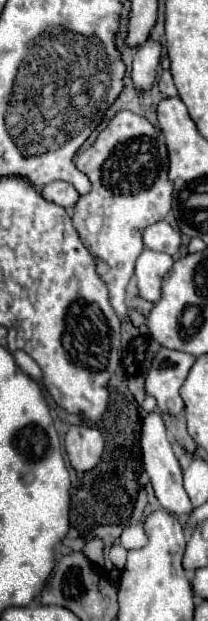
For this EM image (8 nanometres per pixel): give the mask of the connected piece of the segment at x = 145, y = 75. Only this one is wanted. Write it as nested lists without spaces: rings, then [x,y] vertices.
[[[147,39],[143,45],[137,47],[135,59],[133,59],[133,83],[139,91],[151,89],[155,77],[157,77],[157,67],[161,63],[161,43]]]

